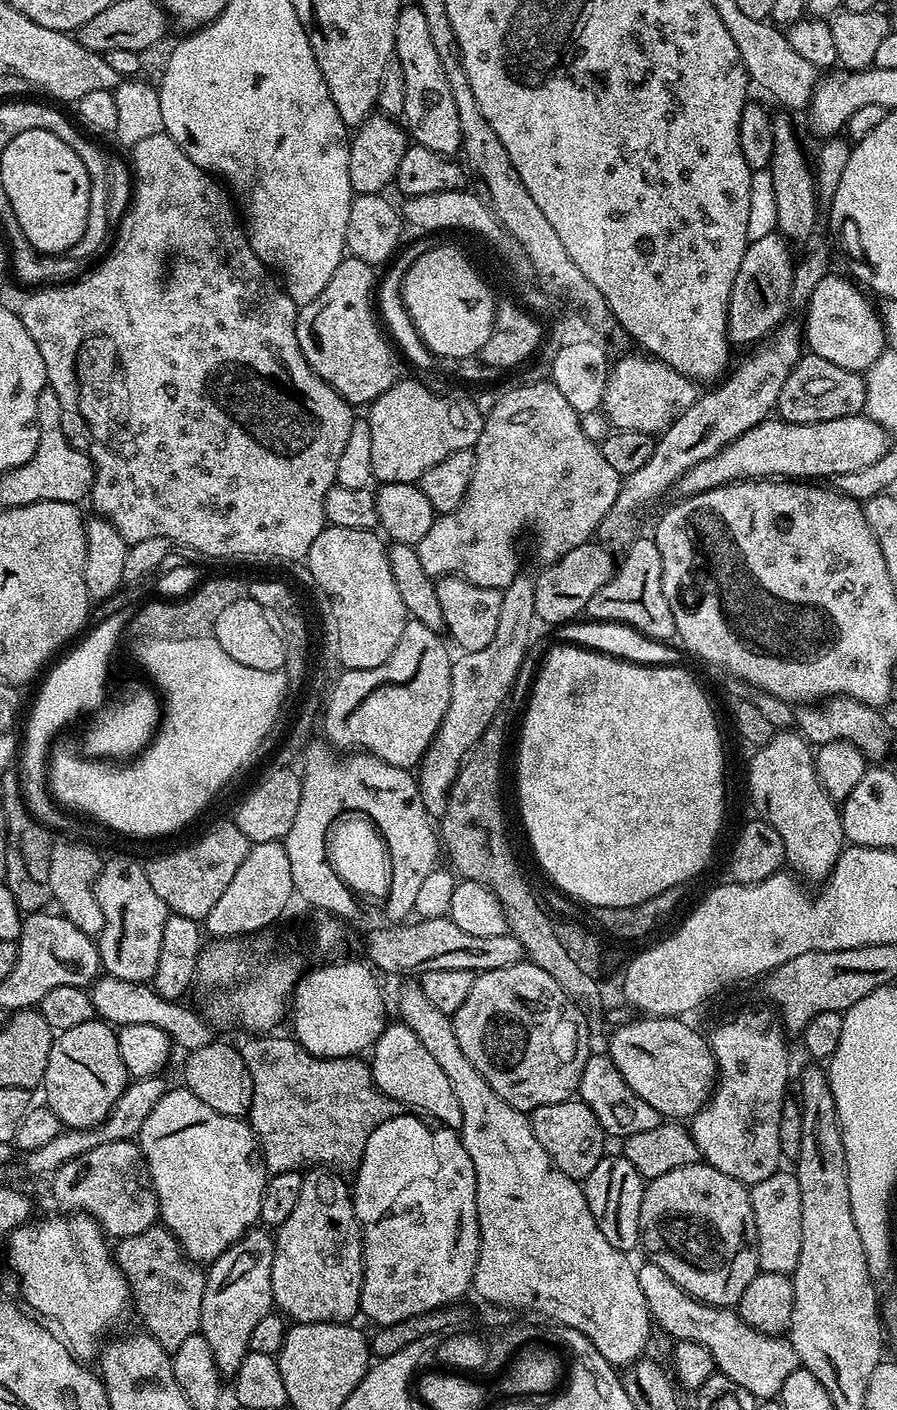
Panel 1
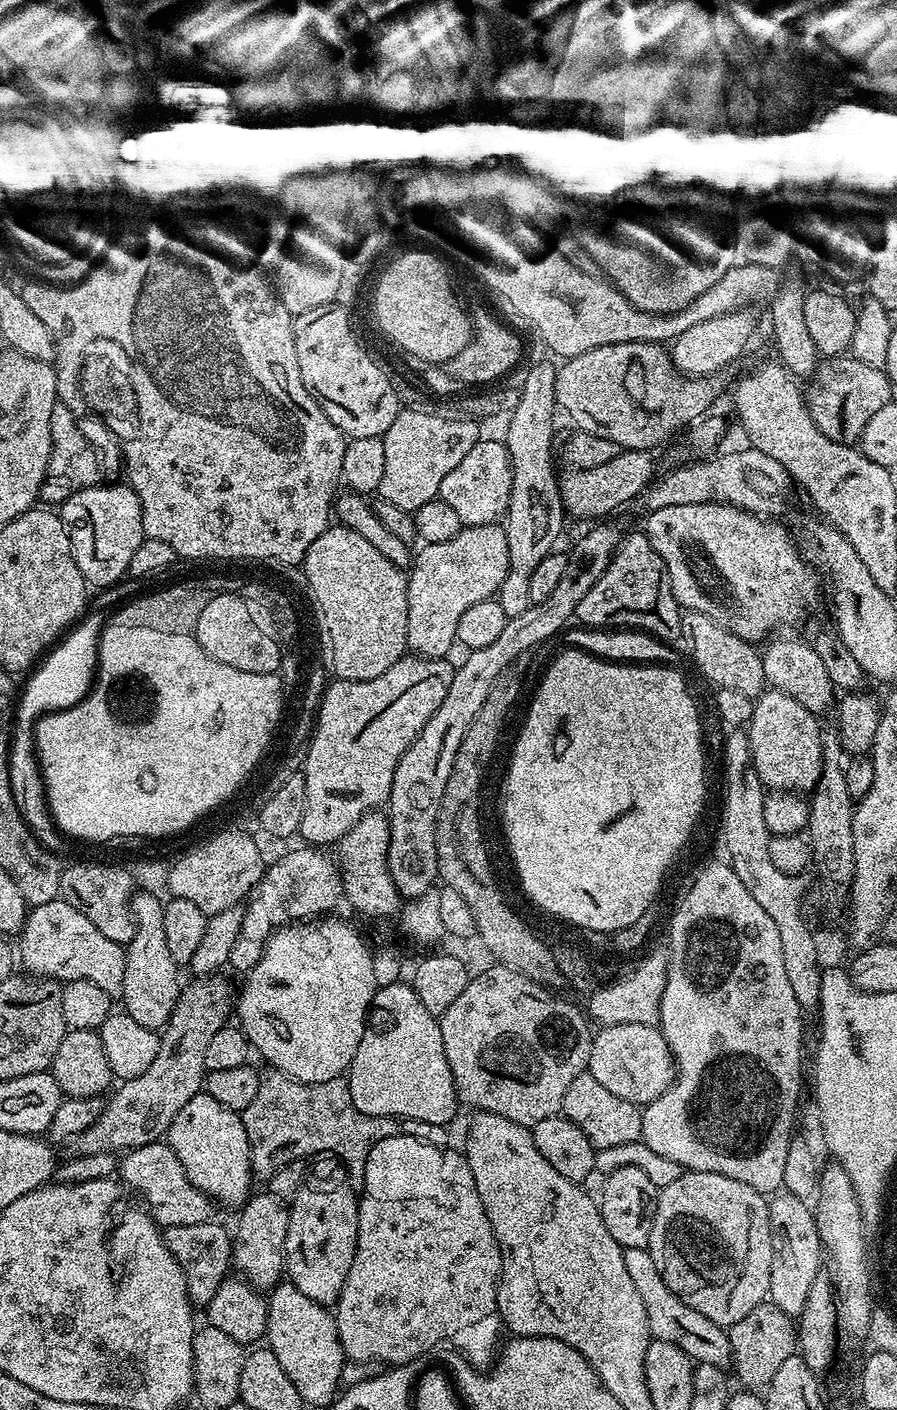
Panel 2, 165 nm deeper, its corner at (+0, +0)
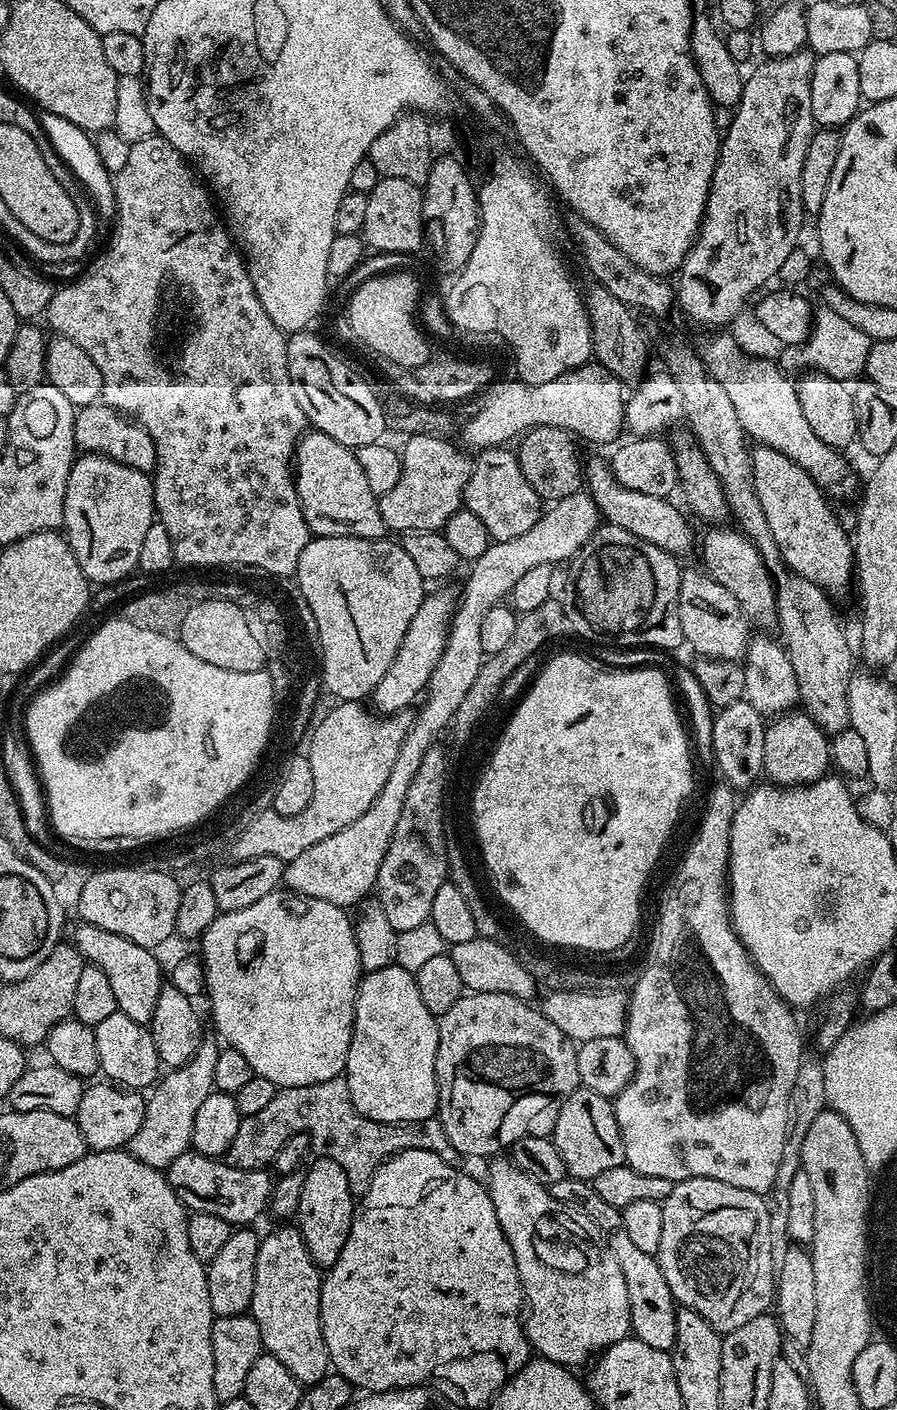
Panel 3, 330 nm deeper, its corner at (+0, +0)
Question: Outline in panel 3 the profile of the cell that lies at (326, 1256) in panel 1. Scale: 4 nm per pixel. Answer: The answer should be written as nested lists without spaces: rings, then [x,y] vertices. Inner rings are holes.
[[[313,1159],[306,1168],[305,1185],[302,1186],[301,1202],[294,1220],[317,1268],[327,1270],[338,1262],[338,1254],[342,1254],[342,1246],[346,1246],[346,1238],[350,1234],[353,1211],[354,1197],[346,1170],[333,1160]]]

